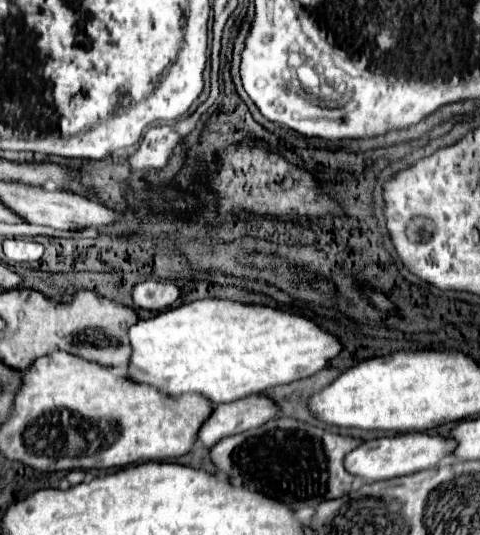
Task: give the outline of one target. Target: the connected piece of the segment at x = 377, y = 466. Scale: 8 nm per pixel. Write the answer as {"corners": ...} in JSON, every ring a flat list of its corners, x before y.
{"corners":[[401,433,395,437,373,439,359,445,345,457,345,469,365,481,381,481,381,479,401,477,401,475,437,467,439,461,449,457,455,447,457,447,457,441,453,437,429,435,429,433]]}

